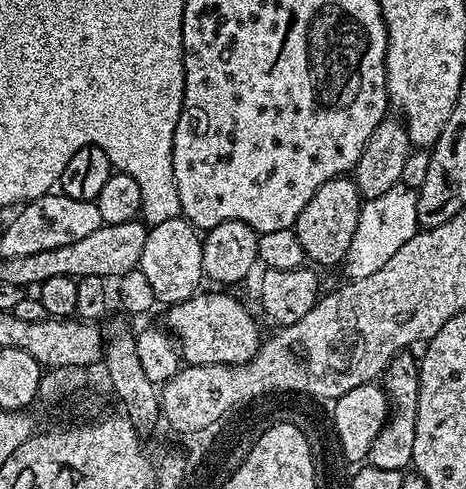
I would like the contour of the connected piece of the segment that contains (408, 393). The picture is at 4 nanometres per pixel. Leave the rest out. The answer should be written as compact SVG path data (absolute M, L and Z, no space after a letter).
M401 353L393 357L390 365L384 370L382 376L384 394L388 397L388 420L384 423L382 433L374 437L374 445L370 445L367 462L378 469L394 469L404 471L412 467L414 457L414 433L416 432L416 410L418 409L418 393L420 392L420 365L417 356L412 353Z

